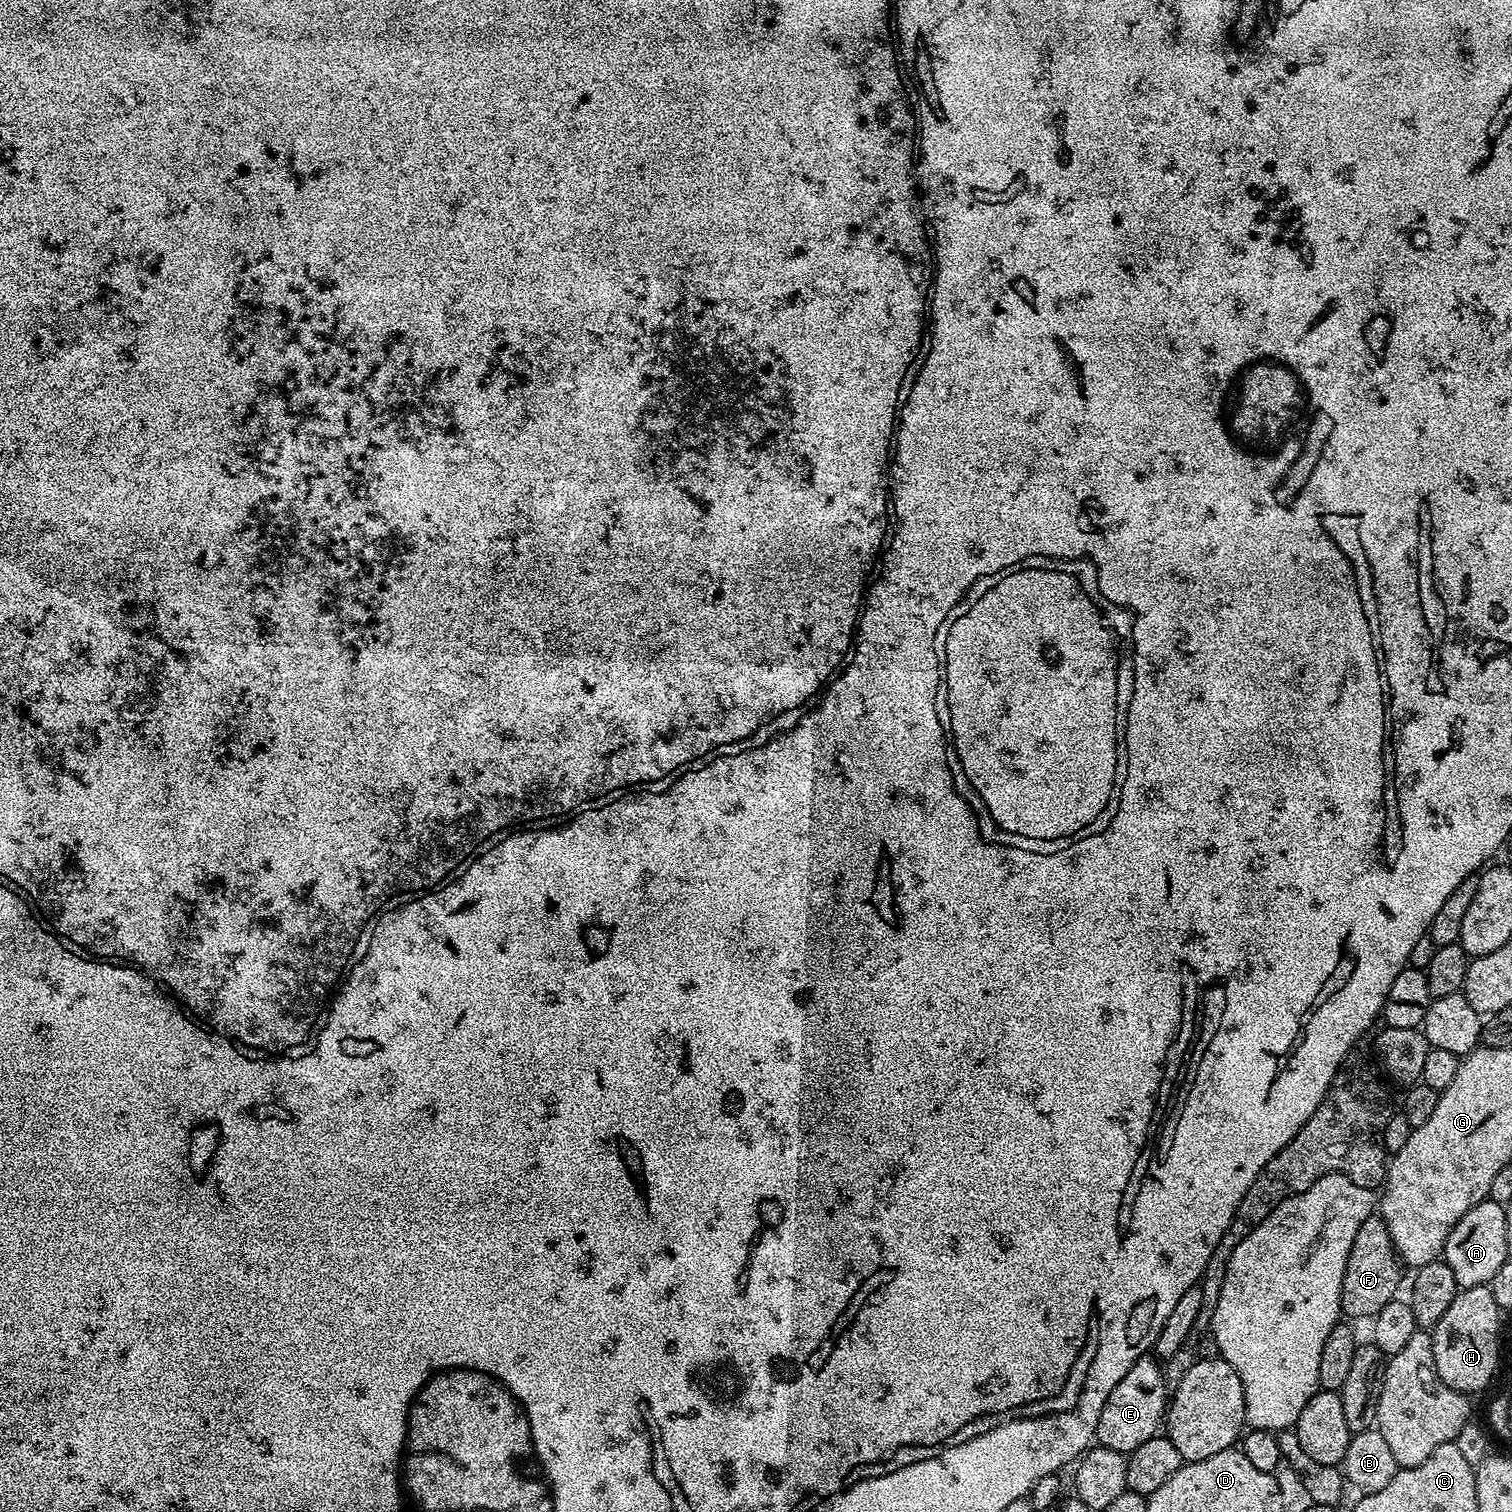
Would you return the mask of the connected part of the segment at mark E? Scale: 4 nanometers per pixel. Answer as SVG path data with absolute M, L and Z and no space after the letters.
M1148 1354L1140 1356L1138 1362L1126 1370L1126 1378L1110 1390L1110 1398L1106 1398L1102 1414L1098 1414L1095 1439L1099 1447L1125 1454L1138 1450L1142 1442L1150 1442L1150 1438L1161 1431L1169 1403L1170 1389L1164 1380L1161 1361Z

